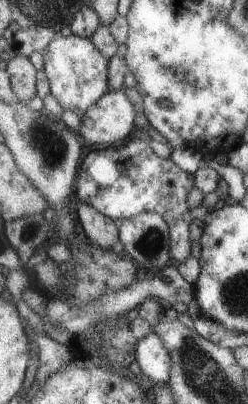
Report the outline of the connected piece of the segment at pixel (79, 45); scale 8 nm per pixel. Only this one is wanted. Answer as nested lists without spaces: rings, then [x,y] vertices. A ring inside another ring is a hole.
[[[71,33],[67,37],[58,35],[55,40],[50,43],[44,50],[45,71],[50,79],[52,93],[58,97],[65,109],[70,109],[83,118],[87,111],[111,91],[110,85],[110,66],[111,59],[104,55],[104,52],[94,43],[92,38],[83,38],[79,35]]]

